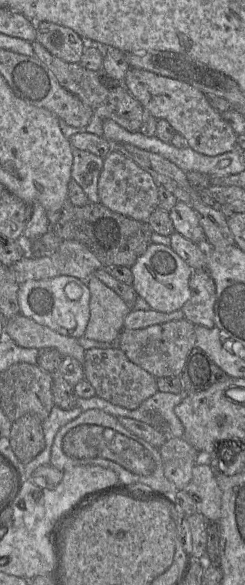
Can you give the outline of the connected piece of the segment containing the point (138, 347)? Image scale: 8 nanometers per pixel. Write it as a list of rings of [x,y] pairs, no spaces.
[[[182,319],[144,329],[123,329],[118,337],[118,349],[122,350],[132,363],[146,370],[155,378],[179,377],[188,354],[196,345],[195,328],[196,325]]]

